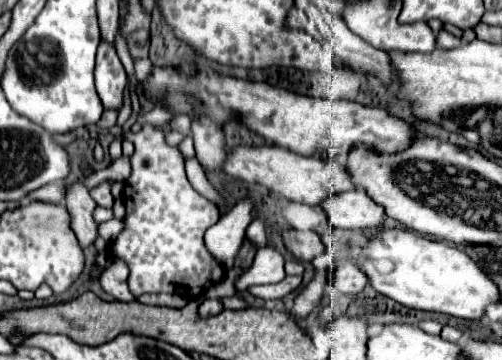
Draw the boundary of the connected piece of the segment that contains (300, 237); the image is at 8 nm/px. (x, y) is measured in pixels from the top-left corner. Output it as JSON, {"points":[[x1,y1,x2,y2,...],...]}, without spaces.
{"points":[[289,230,285,234,285,246,299,260,313,260,315,256,325,252,325,244,321,242,321,236,313,234,313,232]]}

